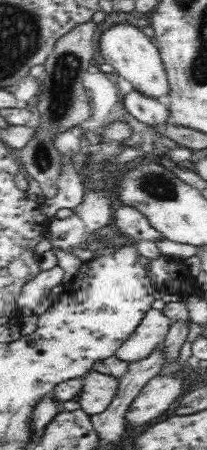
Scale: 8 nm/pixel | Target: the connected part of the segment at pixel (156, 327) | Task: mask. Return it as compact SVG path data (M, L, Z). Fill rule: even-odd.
M148 310L138 329L120 346L115 358L130 363L150 357L165 342L170 326L170 320L161 311Z

